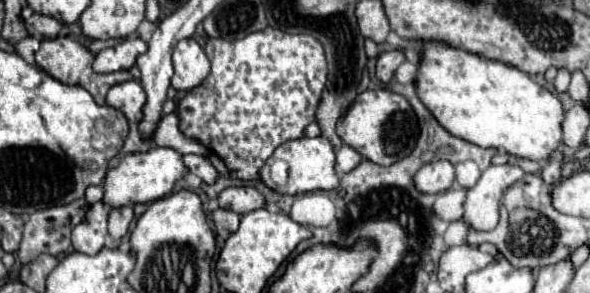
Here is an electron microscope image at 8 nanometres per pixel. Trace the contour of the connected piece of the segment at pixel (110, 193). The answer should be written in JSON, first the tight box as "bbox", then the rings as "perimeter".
{"bbox":[104,147,186,209],"perimeter":[[[154,147],[146,153],[132,153],[124,155],[116,167],[112,167],[104,181],[104,205],[110,209],[124,207],[128,203],[150,203],[168,195],[174,183],[186,173],[182,163],[182,155],[168,147]]]}

